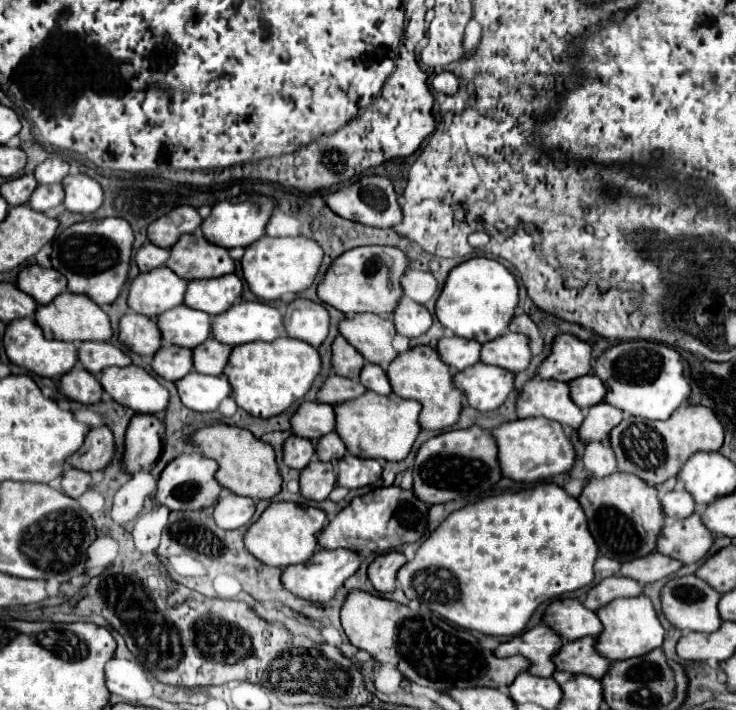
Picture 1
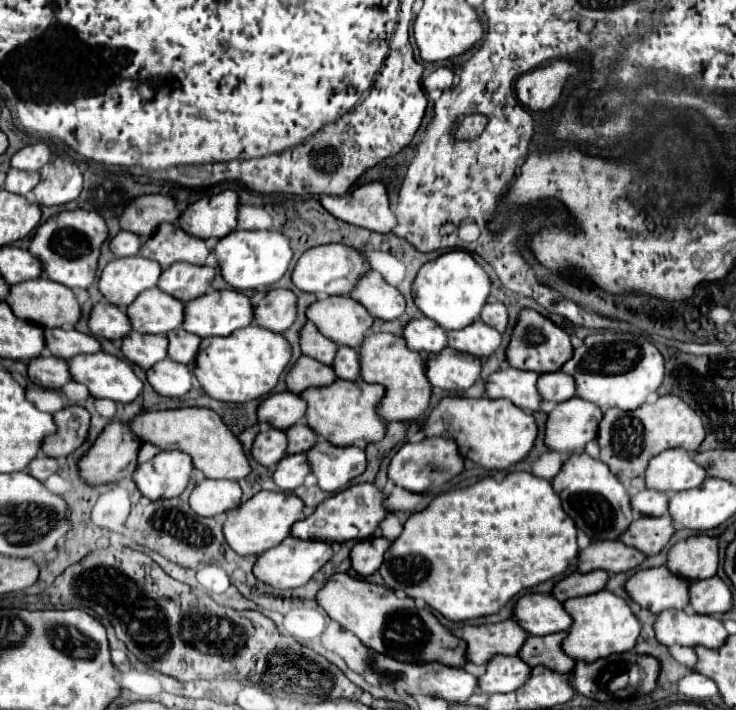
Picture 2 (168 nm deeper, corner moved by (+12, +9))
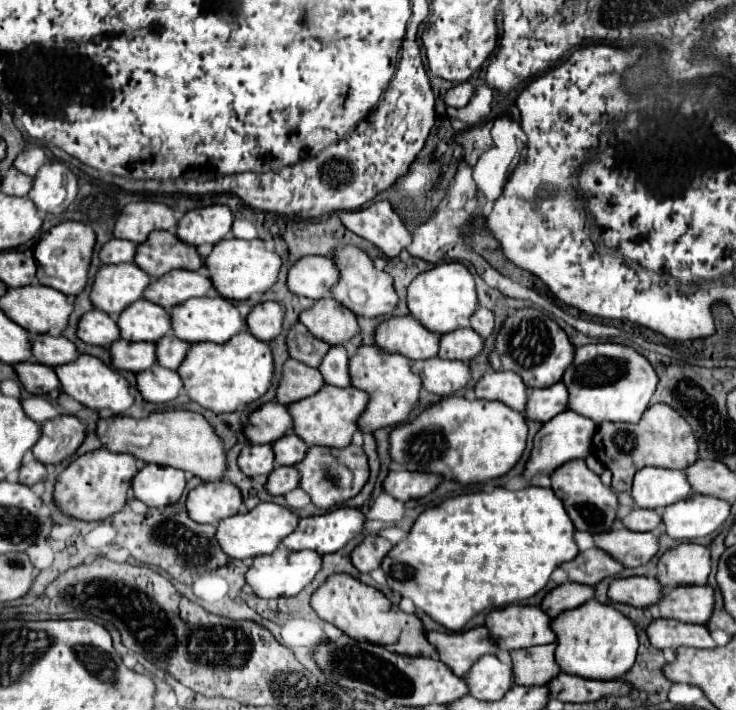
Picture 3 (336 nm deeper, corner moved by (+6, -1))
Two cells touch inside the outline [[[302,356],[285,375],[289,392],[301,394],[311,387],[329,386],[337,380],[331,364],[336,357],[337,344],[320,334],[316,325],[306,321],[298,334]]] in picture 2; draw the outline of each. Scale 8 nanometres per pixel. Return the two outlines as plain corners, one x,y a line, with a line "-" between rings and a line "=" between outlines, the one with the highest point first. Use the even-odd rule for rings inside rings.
306,321
298,336
300,338
300,350
303,355
309,356
325,365
332,364
334,357
336,357
338,346
330,341
329,338
322,336
319,330
316,329
315,324
=
302,355
285,375
289,392
301,394
311,387
329,386
337,380
331,365
325,365
309,356

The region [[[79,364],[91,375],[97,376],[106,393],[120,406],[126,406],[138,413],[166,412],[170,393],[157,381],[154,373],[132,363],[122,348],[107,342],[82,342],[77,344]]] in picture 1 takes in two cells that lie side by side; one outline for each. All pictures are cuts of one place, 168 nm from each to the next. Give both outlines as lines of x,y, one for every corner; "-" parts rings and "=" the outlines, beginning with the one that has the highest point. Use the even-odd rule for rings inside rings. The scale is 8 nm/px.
82,342
77,344
79,364
91,375
100,376
107,367
133,365
122,348
107,342
=
142,366
107,367
98,378
104,391
120,406
151,414
166,412
168,408
168,389

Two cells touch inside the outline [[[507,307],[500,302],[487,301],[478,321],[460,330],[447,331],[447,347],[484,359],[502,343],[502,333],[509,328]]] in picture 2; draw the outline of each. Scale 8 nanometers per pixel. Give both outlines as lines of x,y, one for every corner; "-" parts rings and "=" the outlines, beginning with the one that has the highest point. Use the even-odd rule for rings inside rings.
487,301
480,311
479,320
503,333
509,328
508,313
505,304
=
479,319
464,329
447,331
447,347
481,359
492,355
500,347
502,339
500,331

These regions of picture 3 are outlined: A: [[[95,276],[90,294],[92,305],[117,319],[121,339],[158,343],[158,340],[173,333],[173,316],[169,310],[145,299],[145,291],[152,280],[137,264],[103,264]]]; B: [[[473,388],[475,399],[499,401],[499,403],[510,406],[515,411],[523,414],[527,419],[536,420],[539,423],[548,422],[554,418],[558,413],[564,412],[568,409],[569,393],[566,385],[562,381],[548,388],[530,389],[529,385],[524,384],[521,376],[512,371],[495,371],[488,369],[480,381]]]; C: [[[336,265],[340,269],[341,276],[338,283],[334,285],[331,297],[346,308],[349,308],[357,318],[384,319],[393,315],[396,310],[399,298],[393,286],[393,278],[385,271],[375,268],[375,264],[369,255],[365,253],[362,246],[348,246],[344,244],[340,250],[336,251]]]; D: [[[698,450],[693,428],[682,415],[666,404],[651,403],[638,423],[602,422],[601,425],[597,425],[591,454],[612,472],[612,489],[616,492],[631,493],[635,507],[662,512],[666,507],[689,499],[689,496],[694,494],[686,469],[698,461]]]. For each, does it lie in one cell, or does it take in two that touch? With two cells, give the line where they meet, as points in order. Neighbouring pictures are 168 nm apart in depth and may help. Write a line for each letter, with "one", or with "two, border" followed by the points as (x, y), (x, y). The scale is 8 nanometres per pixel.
A: two, border (144, 299), (141, 298), (132, 302), (117, 318)
B: two, border (531, 389), (528, 392), (528, 401), (525, 404), (527, 416)
C: one
D: two, border (685, 469), (657, 466), (642, 467), (633, 476), (631, 492)

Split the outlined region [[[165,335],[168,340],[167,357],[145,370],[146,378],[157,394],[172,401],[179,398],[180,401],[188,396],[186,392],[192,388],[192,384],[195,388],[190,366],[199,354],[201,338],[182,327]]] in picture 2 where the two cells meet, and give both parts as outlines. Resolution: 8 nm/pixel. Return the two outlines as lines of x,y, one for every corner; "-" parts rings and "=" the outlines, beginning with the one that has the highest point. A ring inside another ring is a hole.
182,327
165,334
168,340
167,357
179,364
193,365
201,343
200,336
191,334
=
164,358
145,371
152,389
172,401
176,401
175,398
179,398
178,401
186,398
188,396
186,392
192,388
192,384
195,388
191,367
187,364
179,364
171,358

